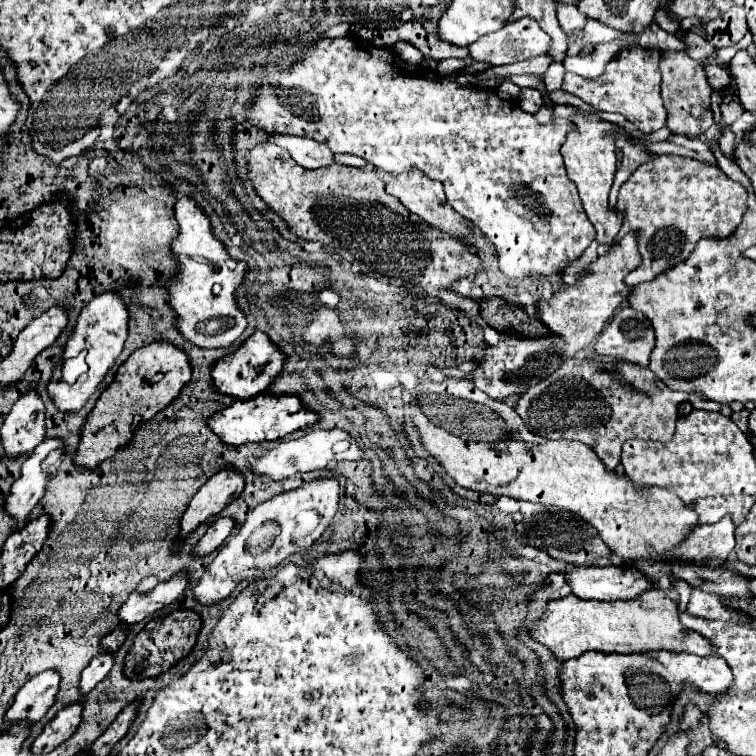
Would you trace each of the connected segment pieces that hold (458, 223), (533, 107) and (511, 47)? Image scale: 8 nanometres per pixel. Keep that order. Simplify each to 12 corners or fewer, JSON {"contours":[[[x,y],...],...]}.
{"contours":[[[412,169],[386,193],[432,227],[468,237],[472,225],[444,201],[440,181]],[[520,89],[518,103],[524,111],[538,113],[542,93]],[[534,19],[506,23],[468,47],[506,65],[542,55],[552,39]]]}

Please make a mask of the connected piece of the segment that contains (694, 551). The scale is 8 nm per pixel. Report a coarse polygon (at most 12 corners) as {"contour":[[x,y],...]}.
{"contour":[[732,517],[700,525],[668,557],[728,559],[736,545]]}

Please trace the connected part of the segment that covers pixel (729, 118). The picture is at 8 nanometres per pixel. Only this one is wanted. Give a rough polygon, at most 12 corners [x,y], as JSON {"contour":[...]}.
{"contour":[[732,97],[720,105],[722,123],[726,127],[740,119],[744,105],[740,97],[732,101]]}

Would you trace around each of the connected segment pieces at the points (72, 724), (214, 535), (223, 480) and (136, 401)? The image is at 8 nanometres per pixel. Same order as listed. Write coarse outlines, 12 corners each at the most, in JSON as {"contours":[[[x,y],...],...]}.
{"contours":[[[82,703],[62,707],[32,743],[50,753],[70,739],[82,721]],[[218,517],[208,525],[206,535],[194,549],[208,555],[226,541],[236,519]],[[228,467],[200,487],[180,521],[186,537],[240,497],[244,475]],[[170,341],[136,349],[82,429],[94,469],[192,379]]]}

